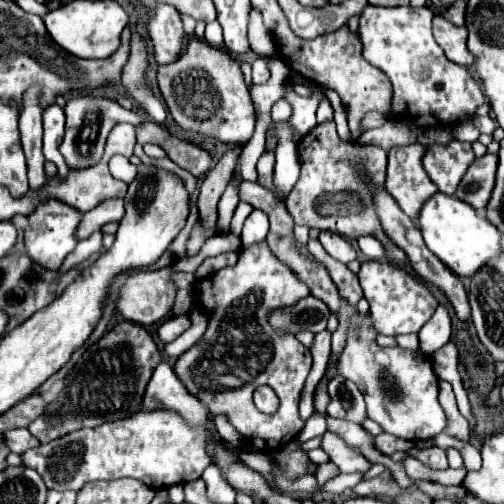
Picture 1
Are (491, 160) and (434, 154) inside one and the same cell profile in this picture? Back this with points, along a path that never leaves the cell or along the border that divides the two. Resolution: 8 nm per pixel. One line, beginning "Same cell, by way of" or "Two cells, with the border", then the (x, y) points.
Two cells, with the border (454, 196), (467, 169), (475, 162), (476, 158)

